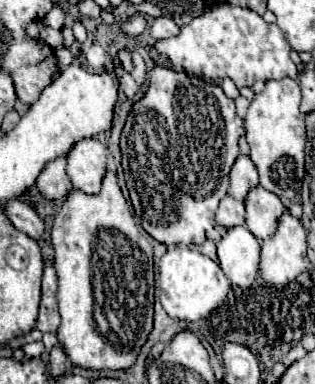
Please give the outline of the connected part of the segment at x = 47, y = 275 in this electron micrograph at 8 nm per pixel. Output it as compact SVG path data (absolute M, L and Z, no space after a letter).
M45 265L43 273L43 297L37 317L37 329L41 333L57 333L61 323L59 311L57 311L57 275L53 265Z

